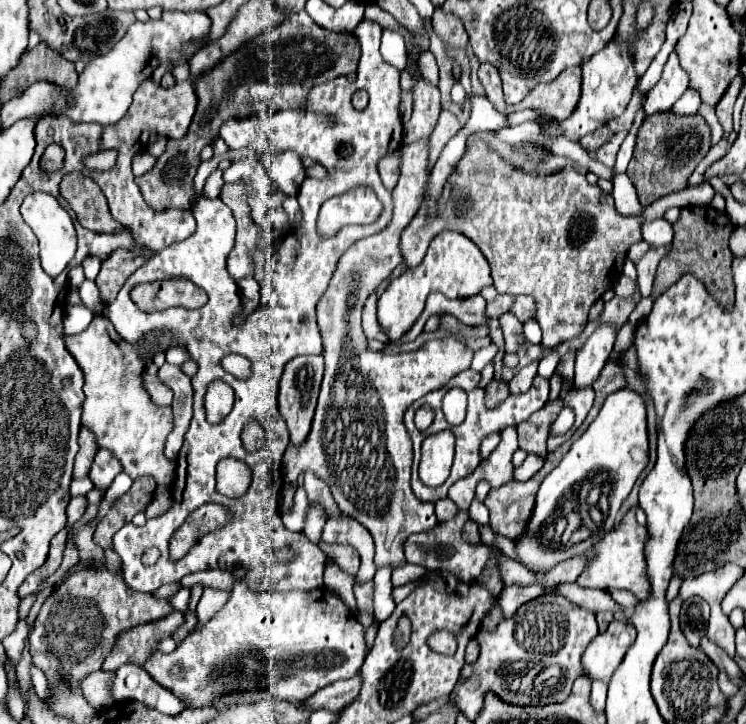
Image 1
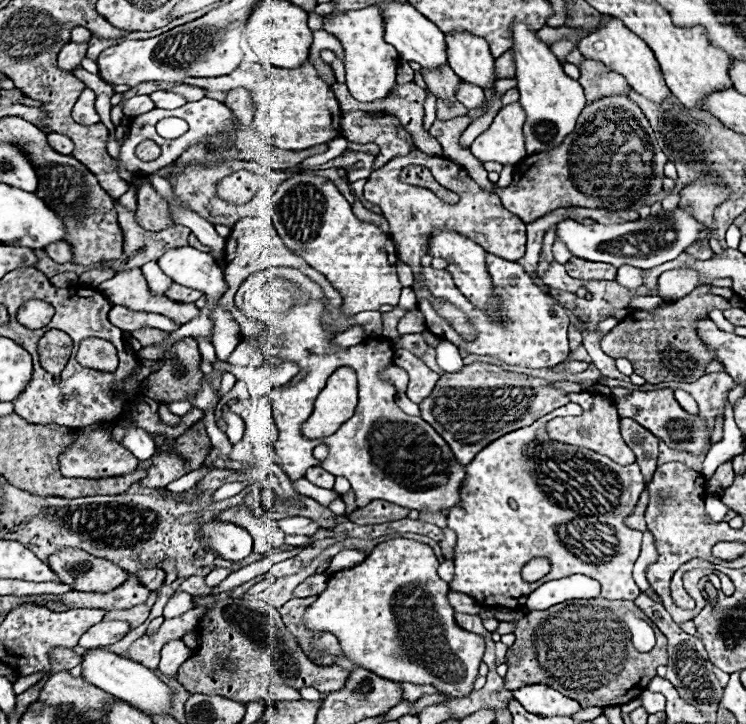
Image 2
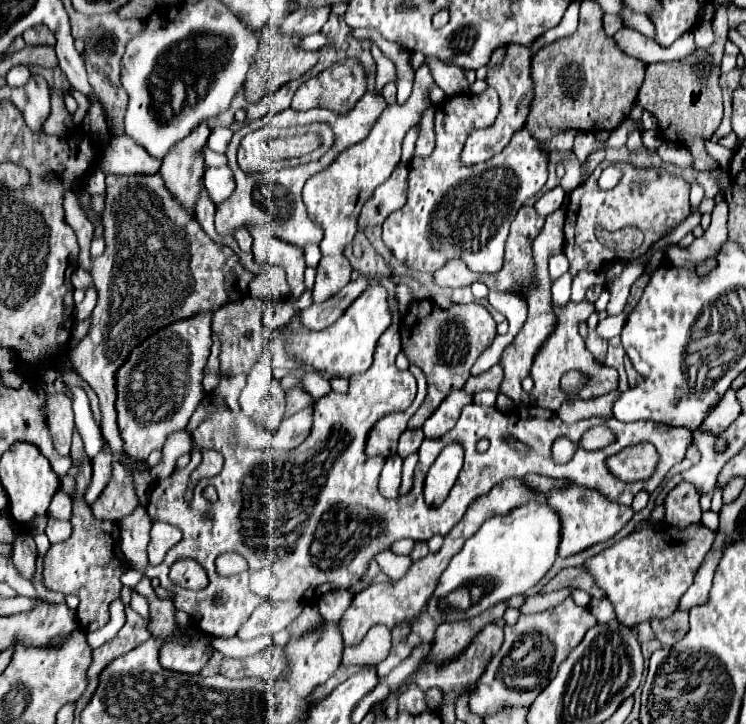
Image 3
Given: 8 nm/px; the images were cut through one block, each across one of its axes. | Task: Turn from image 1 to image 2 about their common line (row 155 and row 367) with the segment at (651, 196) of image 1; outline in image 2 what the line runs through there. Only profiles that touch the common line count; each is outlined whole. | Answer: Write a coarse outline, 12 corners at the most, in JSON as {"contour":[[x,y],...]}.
{"contour":[[698,286],[602,338],[650,384],[694,382],[714,352],[696,332],[730,302]]}

